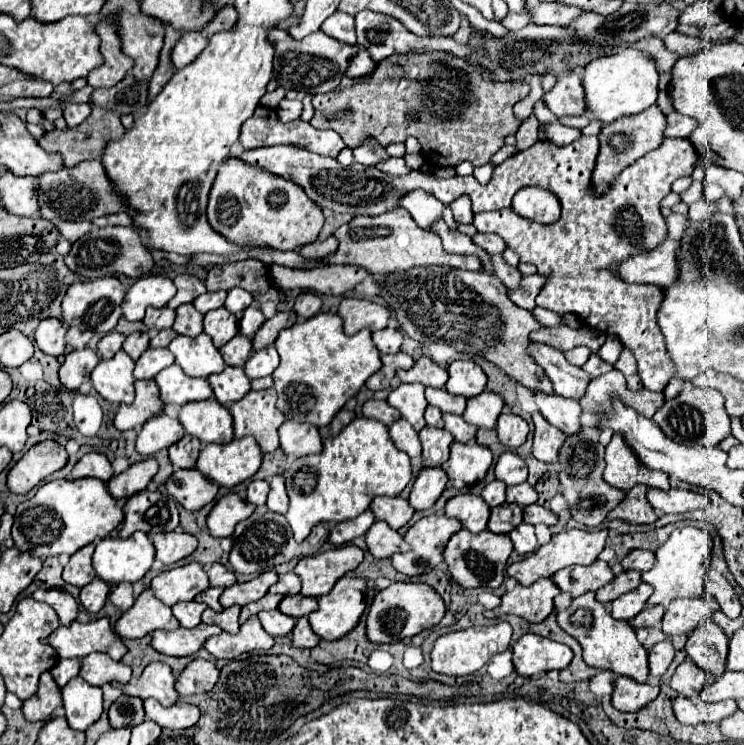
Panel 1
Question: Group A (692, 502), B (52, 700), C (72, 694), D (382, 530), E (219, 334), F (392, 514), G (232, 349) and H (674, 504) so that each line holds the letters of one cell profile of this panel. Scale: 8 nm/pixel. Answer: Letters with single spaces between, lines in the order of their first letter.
A H
B
C
D
E
F
G

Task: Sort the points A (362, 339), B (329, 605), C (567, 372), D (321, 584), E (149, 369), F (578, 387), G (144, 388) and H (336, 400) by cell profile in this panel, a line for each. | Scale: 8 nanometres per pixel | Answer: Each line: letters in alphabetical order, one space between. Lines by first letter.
A H
B
C F
D
E
G

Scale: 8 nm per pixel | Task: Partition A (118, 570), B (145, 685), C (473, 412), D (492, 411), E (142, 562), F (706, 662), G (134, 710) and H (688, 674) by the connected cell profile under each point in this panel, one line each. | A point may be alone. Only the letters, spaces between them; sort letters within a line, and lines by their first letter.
A E
B
C D
F
G
H

